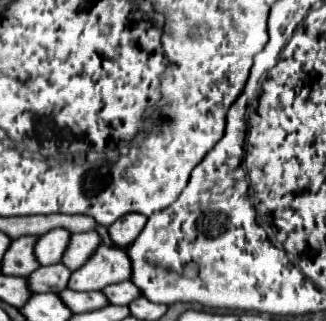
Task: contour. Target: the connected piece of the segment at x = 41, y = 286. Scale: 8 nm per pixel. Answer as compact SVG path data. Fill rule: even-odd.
M48 265L48 267L38 267L34 273L28 275L28 289L32 293L60 293L68 285L68 277L72 271L64 269L64 265Z

